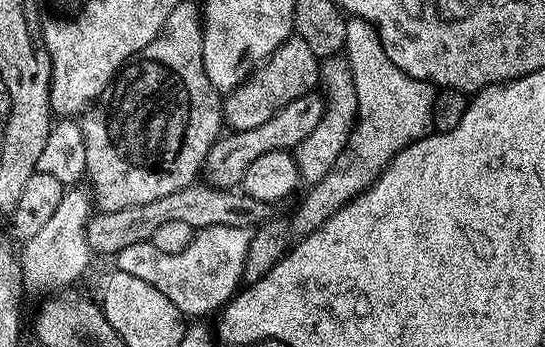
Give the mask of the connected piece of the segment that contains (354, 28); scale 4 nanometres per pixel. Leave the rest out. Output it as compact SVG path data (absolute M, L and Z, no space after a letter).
M348 19L343 54L354 81L356 126L342 153L338 153L338 161L334 161L330 173L307 188L304 200L290 215L292 233L296 237L317 231L325 221L334 217L338 209L342 209L342 205L361 195L375 179L379 179L402 148L423 139L432 126L432 106L437 88L424 79L402 73L402 69L398 69L398 65L386 57L378 33L366 20Z

